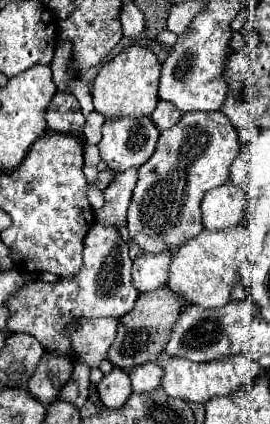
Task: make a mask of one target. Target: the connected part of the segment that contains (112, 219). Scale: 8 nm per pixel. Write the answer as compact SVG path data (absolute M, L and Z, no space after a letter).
M137 168L125 170L125 172L115 172L111 184L105 188L105 210L97 212L97 220L107 222L109 226L119 228L125 224L131 192L137 184Z

